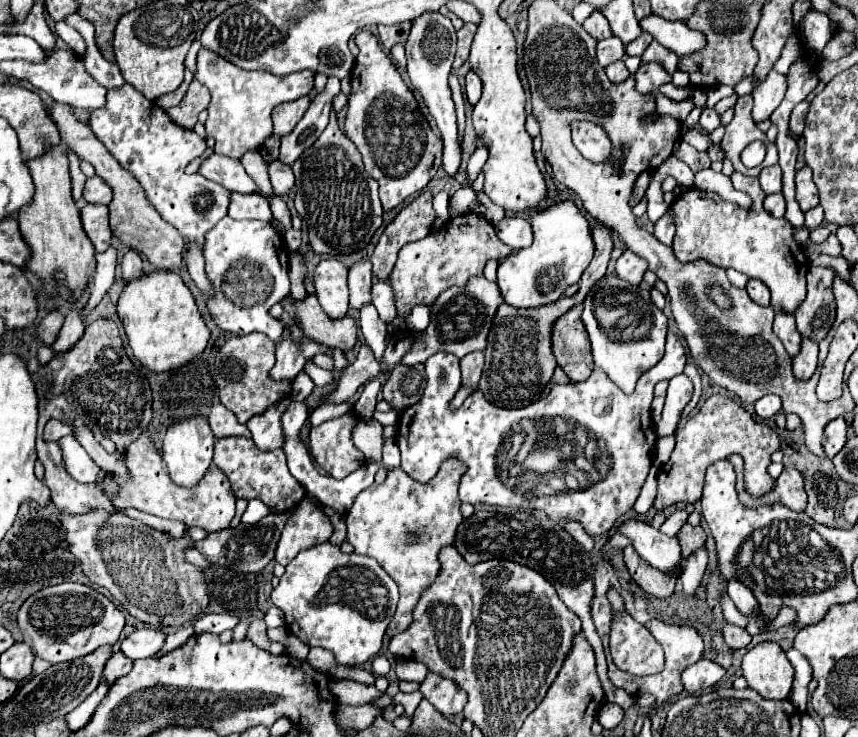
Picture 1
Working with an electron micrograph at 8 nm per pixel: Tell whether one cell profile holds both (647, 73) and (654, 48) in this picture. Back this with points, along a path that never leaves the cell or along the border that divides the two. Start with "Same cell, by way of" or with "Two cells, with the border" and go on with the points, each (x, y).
Two cells, with the border (642, 62), (657, 62), (666, 69), (666, 72), (668, 72), (668, 74), (672, 75)

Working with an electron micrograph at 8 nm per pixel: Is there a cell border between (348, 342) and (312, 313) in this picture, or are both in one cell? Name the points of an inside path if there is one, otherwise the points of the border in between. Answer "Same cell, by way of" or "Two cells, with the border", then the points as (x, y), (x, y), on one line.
Same cell, by way of (337, 333)

